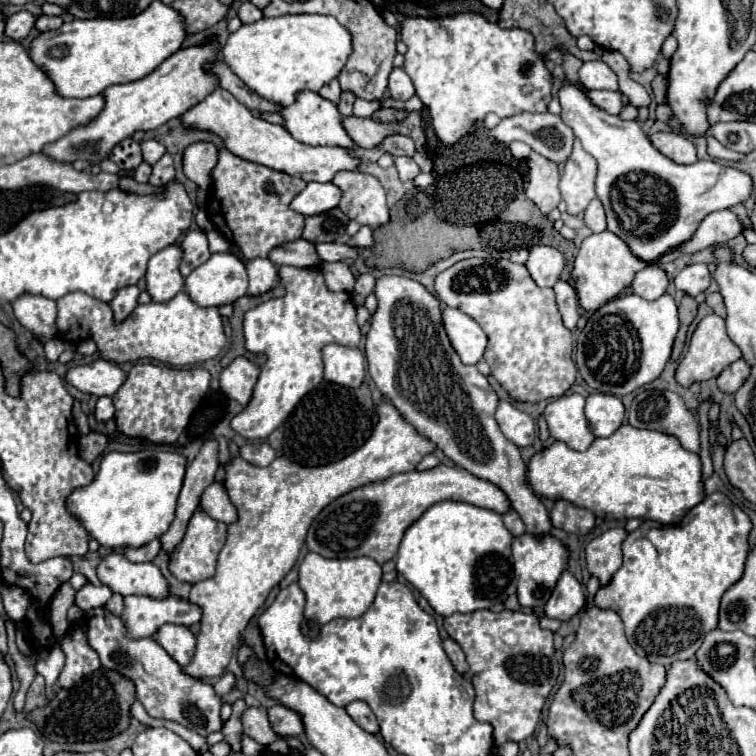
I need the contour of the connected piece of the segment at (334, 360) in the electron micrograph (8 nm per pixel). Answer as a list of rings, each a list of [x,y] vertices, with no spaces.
[[[343,345],[323,347],[325,381],[343,387],[359,387],[365,377],[365,357],[359,349],[349,349]]]

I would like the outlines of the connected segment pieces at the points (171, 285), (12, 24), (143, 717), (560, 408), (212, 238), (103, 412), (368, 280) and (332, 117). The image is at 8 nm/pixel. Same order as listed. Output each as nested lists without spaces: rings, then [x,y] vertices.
[[[173,243],[149,259],[147,267],[147,291],[157,303],[173,299],[185,287],[185,277],[179,271],[183,259],[181,243]]]
[[[29,11],[13,13],[5,21],[5,35],[9,39],[13,39],[13,41],[19,41],[19,39],[29,35],[29,31],[35,27],[35,21],[37,21],[37,17],[33,13],[29,13]]]
[[[135,701],[133,705],[131,705],[131,715],[135,717],[135,719],[139,719],[143,725],[147,725],[147,727],[161,727],[165,721],[163,719],[151,719],[149,715],[147,715],[147,711],[139,705],[139,701]]]
[[[577,393],[563,395],[553,399],[543,411],[549,433],[557,441],[563,441],[567,447],[575,451],[585,451],[593,441],[595,435],[589,431],[589,423],[585,417],[585,399]]]
[[[209,231],[207,233],[207,239],[209,239],[209,247],[213,253],[217,251],[227,251],[229,249],[229,241],[219,233],[219,231]]]
[[[101,397],[97,401],[97,407],[95,407],[95,417],[97,421],[109,421],[113,419],[115,415],[115,407],[113,407],[113,401],[109,397]]]
[[[371,273],[359,275],[357,283],[355,283],[355,289],[353,289],[353,301],[355,301],[355,305],[363,305],[365,297],[369,293],[373,293],[373,287],[375,287],[375,277]]]
[[[305,89],[299,91],[295,103],[281,107],[279,115],[285,121],[285,129],[301,143],[307,143],[307,145],[339,145],[339,147],[347,147],[347,149],[353,147],[351,137],[345,133],[345,129],[341,125],[341,115],[337,111],[337,107],[331,101],[323,99],[319,93],[305,91]]]

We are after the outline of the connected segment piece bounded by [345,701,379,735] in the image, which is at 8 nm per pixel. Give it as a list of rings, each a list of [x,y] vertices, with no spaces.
[[[353,701],[353,703],[349,703],[349,705],[345,707],[345,711],[347,711],[347,715],[349,715],[361,729],[365,729],[367,733],[373,733],[373,735],[379,733],[377,719],[375,719],[371,707],[369,707],[365,701]]]

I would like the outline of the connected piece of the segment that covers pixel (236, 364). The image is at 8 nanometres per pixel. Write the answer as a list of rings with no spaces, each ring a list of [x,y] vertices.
[[[237,357],[231,365],[227,365],[221,371],[219,381],[221,381],[221,389],[231,399],[235,399],[243,407],[247,407],[253,397],[257,377],[259,377],[259,367],[253,365],[251,361],[247,361],[245,357]]]

